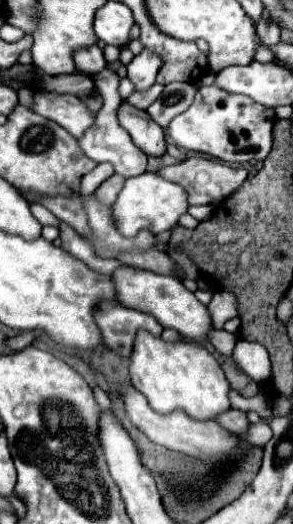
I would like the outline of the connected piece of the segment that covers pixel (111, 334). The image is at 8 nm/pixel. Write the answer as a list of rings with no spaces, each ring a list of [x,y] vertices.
[[[102,303],[98,309],[100,311],[96,311],[96,323],[100,325],[104,341],[120,357],[130,357],[134,337],[140,329],[150,331],[156,337],[162,335],[160,323],[148,313],[120,307],[116,303]]]

